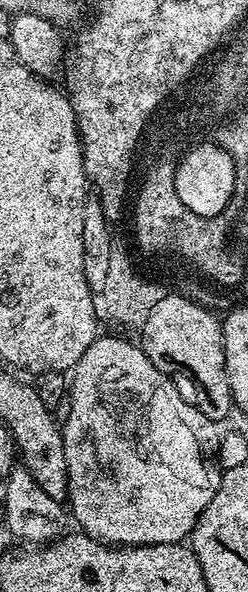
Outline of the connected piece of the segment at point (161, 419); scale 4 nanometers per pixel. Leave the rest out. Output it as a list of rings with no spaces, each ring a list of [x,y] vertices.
[[[96,337],[93,345],[85,349],[81,361],[73,368],[69,375],[69,400],[72,403],[72,412],[62,424],[63,444],[65,445],[65,465],[67,466],[67,494],[69,496],[69,511],[80,523],[82,530],[101,543],[114,545],[116,547],[144,547],[145,545],[157,545],[158,543],[183,543],[190,536],[195,528],[195,522],[201,517],[201,513],[213,501],[213,493],[217,493],[217,485],[221,485],[223,471],[217,462],[217,452],[219,449],[219,437],[221,434],[216,420],[205,417],[149,361],[149,357],[143,352],[142,346],[138,342],[130,343],[127,339],[103,339]]]

